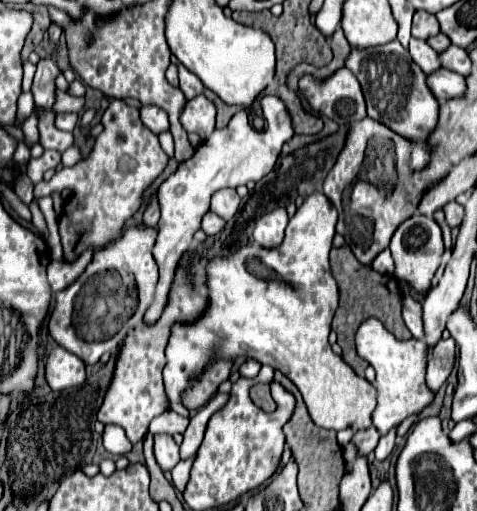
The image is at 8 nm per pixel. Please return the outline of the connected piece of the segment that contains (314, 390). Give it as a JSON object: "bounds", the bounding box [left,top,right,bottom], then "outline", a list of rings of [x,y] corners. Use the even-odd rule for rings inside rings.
{"bounds":[163,193,377,431],"outline":[[[313,193],[297,209],[295,217],[289,219],[285,241],[277,249],[249,245],[229,257],[209,261],[207,313],[191,325],[175,325],[167,343],[167,365],[163,369],[163,381],[167,397],[171,401],[171,411],[179,415],[189,415],[189,411],[181,405],[181,393],[189,387],[191,375],[195,375],[195,371],[203,371],[203,367],[213,357],[237,359],[245,355],[249,359],[257,359],[263,365],[271,365],[273,369],[279,369],[285,377],[289,377],[301,391],[309,415],[319,427],[335,431],[341,431],[345,427],[353,427],[355,431],[371,427],[371,415],[377,403],[375,387],[365,377],[359,377],[351,367],[347,367],[347,363],[343,363],[343,357],[335,355],[327,341],[331,319],[339,301],[337,283],[329,271],[329,251],[335,235],[335,225],[337,211],[335,207],[331,207],[331,201],[323,193]]]}

